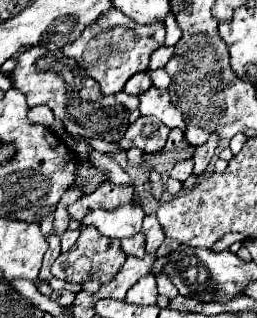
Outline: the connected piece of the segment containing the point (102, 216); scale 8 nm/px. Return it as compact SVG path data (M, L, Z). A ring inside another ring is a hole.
M125 205L119 207L115 211L91 211L81 225L95 225L99 229L99 233L107 235L107 237L117 237L117 239L125 239L125 237L133 237L135 233L141 231L141 221L143 221L145 213L141 207L137 205Z

